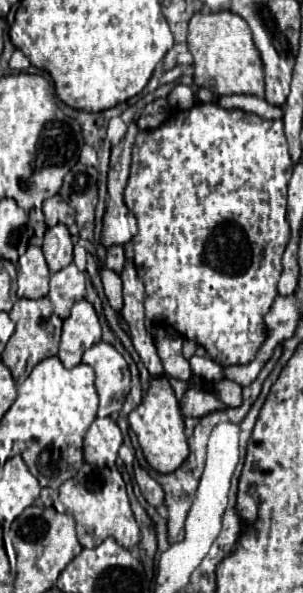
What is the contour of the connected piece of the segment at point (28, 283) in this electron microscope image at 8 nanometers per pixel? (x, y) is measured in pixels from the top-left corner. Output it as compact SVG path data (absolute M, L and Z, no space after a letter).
M29 247L17 263L17 297L39 299L49 291L49 269L41 247Z

